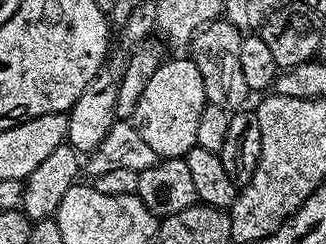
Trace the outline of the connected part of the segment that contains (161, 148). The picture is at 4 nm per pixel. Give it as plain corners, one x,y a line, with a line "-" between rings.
190,58
184,60
165,59
160,63
150,82
138,98
130,123
142,134
142,138
154,150
157,158
183,158
196,147
198,117
208,103
206,90
202,86
202,74

